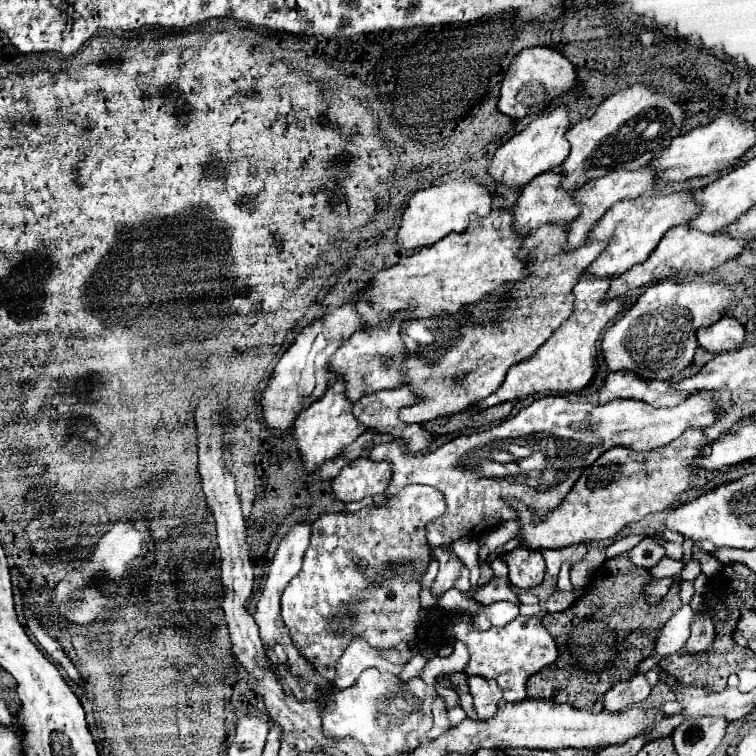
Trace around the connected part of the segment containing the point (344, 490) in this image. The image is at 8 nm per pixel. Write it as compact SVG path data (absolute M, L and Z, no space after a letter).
M369 457L353 459L343 467L341 475L331 481L333 493L339 501L359 501L367 495L377 495L387 489L391 481L391 465L387 461L375 463Z

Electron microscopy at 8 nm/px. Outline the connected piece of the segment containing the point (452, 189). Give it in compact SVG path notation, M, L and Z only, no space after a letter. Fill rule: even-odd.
M475 179L451 181L445 185L417 191L403 213L403 221L397 233L397 245L407 251L429 247L449 233L467 231L471 215L475 215L477 219L483 219L489 215L489 211L491 211L491 193L485 187L481 187L479 181Z

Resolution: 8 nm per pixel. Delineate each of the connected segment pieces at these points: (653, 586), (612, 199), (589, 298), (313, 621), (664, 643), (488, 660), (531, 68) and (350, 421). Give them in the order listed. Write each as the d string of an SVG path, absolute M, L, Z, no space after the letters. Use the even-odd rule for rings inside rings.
M668 577L663 579L653 579L645 586L645 591L648 595L654 597L663 597L667 594L670 585L675 580L675 577Z
M641 167L637 171L613 171L613 173L607 173L605 177L599 177L599 179L593 179L589 183L585 183L583 187L579 187L575 193L573 193L573 199L575 203L581 205L581 213L569 223L569 241L567 241L567 249L577 249L585 243L587 239L587 233L589 229L605 215L605 211L615 205L617 201L625 201L625 199L635 199L635 197L641 197L645 195L647 191L653 189L653 183L655 183L655 171L651 167Z
M583 275L579 283L573 287L573 313L565 319L559 329L553 331L553 337L541 345L541 349L525 363L509 369L503 385L491 393L487 399L475 403L471 409L487 409L499 403L517 401L527 395L543 393L543 391L561 391L575 393L581 391L595 375L595 357L597 357L597 339L607 323L623 311L623 299L605 299L611 279L599 279L591 275Z
M407 485L407 487L405 487L405 489L403 489L403 491L401 491L401 493L399 493L399 495L397 495L397 497L391 497L391 499L389 499L389 503L387 503L387 505L385 505L385 507L371 507L371 509L369 509L369 507L365 507L365 509L361 509L361 511L357 511L357 513L331 513L331 515L323 515L323 517L319 517L319 519L317 519L317 521L315 521L315 523L313 523L313 525L311 525L311 527L313 527L313 531L311 531L311 545L309 545L309 547L307 547L307 551L305 551L305 557L303 557L303 567L301 567L301 571L299 571L299 573L297 573L297 575L295 575L295 577L293 577L293 579L291 579L291 581L289 581L289 585L287 585L287 589L285 589L285 591L283 591L283 597L281 597L281 615L283 615L283 621L285 621L285 625L287 625L287 627L289 627L289 631L291 631L291 637L293 637L293 643L295 643L295 645L297 645L297 647L299 647L299 651L301 651L301 653L303 653L303 655L305 655L305 659L307 659L307 661L309 661L309 663L313 663L313 667L315 667L315 669L317 669L317 673L319 673L319 675L321 675L321 677L325 677L325 679L327 679L327 681L333 681L333 679L335 679L335 665L337 665L337 661L339 661L339 657L341 657L341 655L343 655L343 649L345 649L345 647L347 647L347 645L349 645L349 643L351 643L351 639L353 639L353 637L363 637L363 639L367 639L367 641L369 641L369 643L371 643L371 645L373 645L373 647L377 647L377 649L389 649L389 647L395 647L395 645L397 645L397 643L401 643L401 641L405 641L405 639L407 639L407 637L409 637L409 633L413 633L413 631L415 631L415 629L417 629L417 627L415 627L415 623L413 623L413 621L417 621L417 619L419 619L419 611L421 611L421 607L419 607L419 591L421 591L421 583L419 583L419 579L415 579L415 577L413 577L413 571L419 571L419 573L423 573L423 571L425 571L425 569L427 569L427 565L429 565L429 553L431 553L431 551L429 551L429 545L427 545L427 539L425 539L425 525L427 525L427 523L429 523L429 521L433 521L433 519L435 519L435 517L439 517L439 515L443 515L443 513L445 513L445 509L447 509L447 507L445 507L445 501L443 501L443 495L441 495L441 493L439 493L439 491L437 491L437 489L435 489L435 487L429 487L429 485ZM391 565L393 565L393 567L395 567L395 569L397 569L397 577L393 577L393 579L389 579L389 581L387 581L387 583L385 583L385 585L377 585L377 587L375 587L375 577L377 577L377 575L379 575L379 573L381 573L381 571L385 571L385 569L389 569L389 567L391 567ZM350 612L351 612L351 613L356 613L356 612L357 612L357 615L355 615L355 623L353 623L353 627L351 627L351 625L350 625L350 626L349 626L349 627L347 627L347 628L341 628L341 627L340 627L340 625L342 625L342 622L341 622L341 620L342 620L342 618L349 618L349 616L348 616L348 615L349 615L349 613L350 613ZM333 615L340 615L340 619L338 619L338 618L337 618L337 617L336 617L336 620L335 620L335 621L334 621L334 622L333 622L333 623L332 623L332 624L331 624L331 617L333 617Z
M681 605L681 609L667 621L667 625L661 631L661 639L655 645L655 655L642 661L637 669L636 674L646 673L655 668L663 657L679 651L685 641L689 639L689 625L693 621L695 613L689 605Z
M437 611L437 613L439 613L437 621L453 621L451 625L445 627L445 639L449 633L453 633L455 639L465 641L469 647L470 659L469 663L465 665L465 673L495 679L499 683L499 687L503 689L503 697L507 701L525 699L527 679L557 659L557 645L555 645L553 637L549 635L549 631L543 627L539 617L519 615L517 619L513 619L513 623L507 623L505 627L473 631L471 615L447 615L443 611Z
M529 47L529 49L523 49L509 65L509 71L507 71L503 85L501 85L499 111L513 117L513 119L541 113L557 97L561 97L563 93L575 91L577 87L579 87L577 73L575 73L575 67L571 65L569 59L565 59L559 51L553 51L547 47Z
M337 379L335 383L329 385L329 389L325 391L325 395L321 399L317 399L309 409L301 411L301 415L295 421L293 439L297 443L297 451L299 451L299 457L301 457L307 473L313 473L323 461L333 459L347 445L351 445L361 433L365 433L365 427L359 421L355 421L351 407L353 405L345 397L345 383L341 383L341 379Z

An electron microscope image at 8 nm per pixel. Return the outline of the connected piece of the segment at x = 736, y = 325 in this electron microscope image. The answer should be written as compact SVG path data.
M723 315L713 325L701 327L697 331L697 341L705 351L717 355L737 349L745 341L745 329L737 319Z

